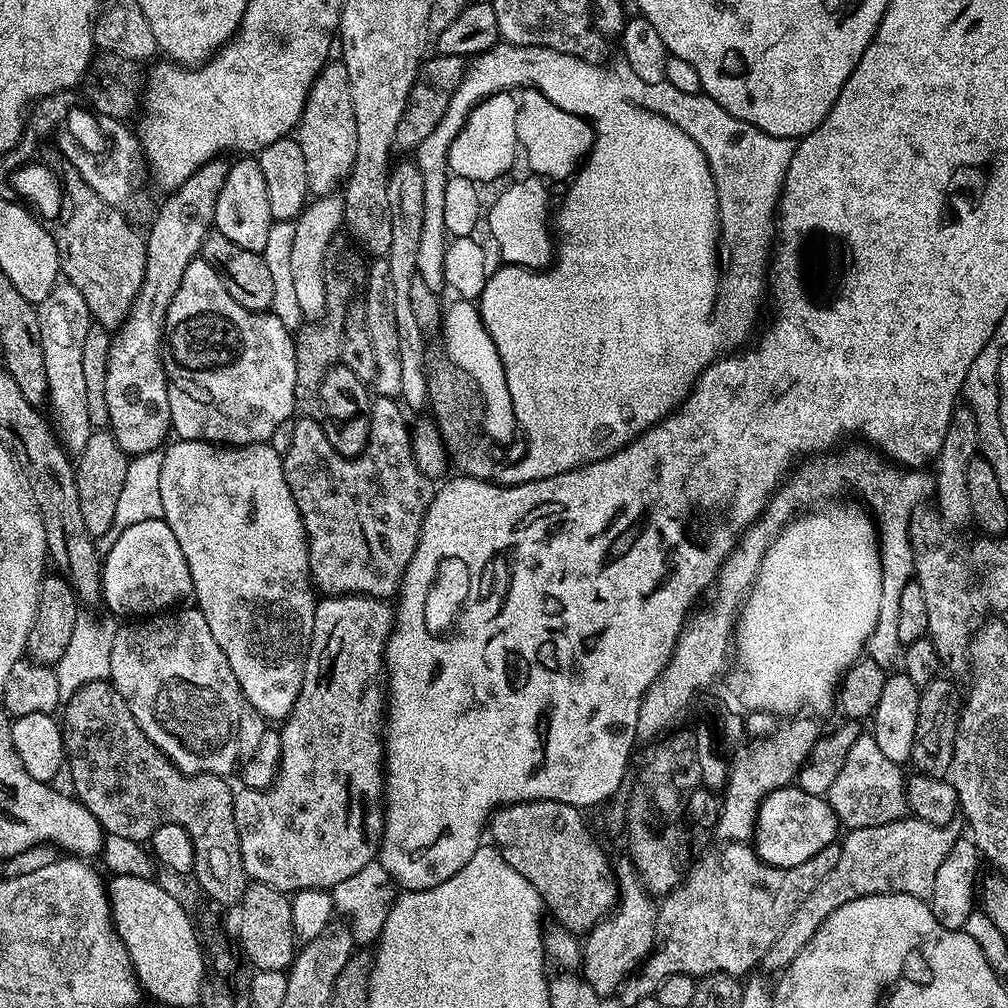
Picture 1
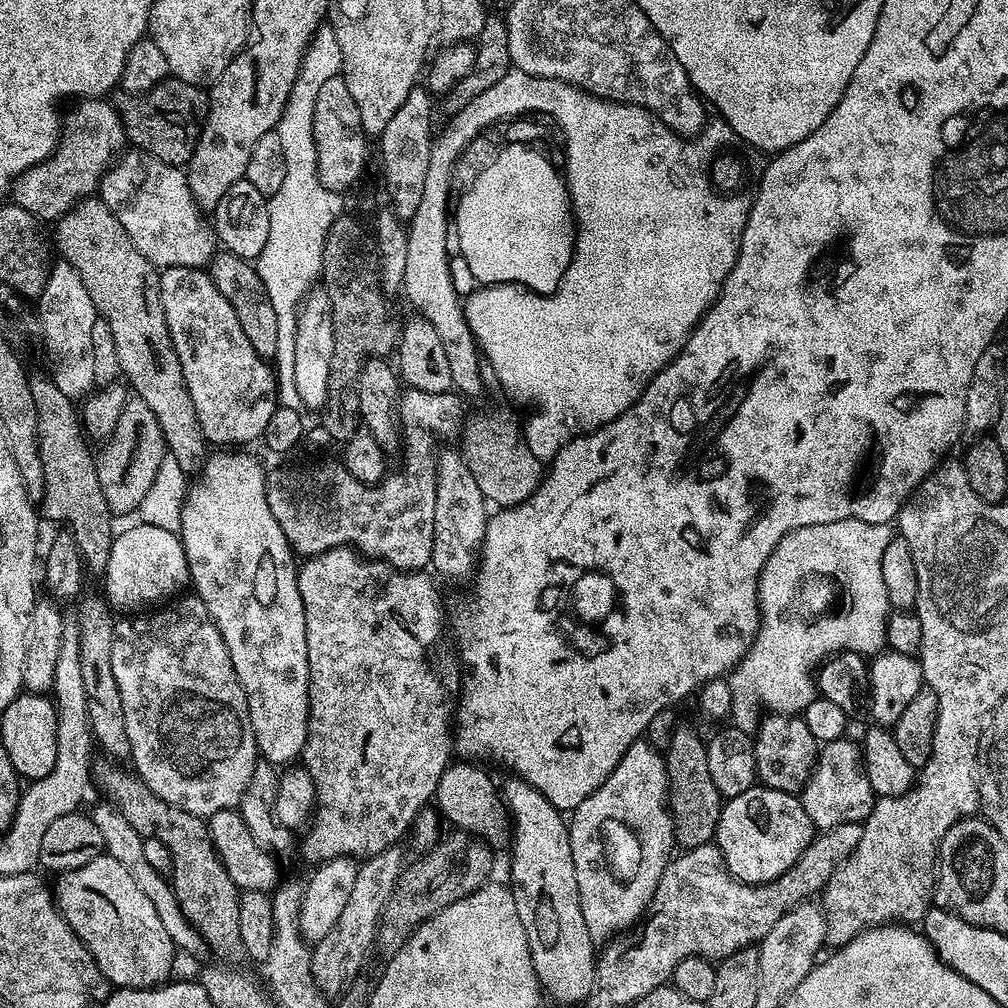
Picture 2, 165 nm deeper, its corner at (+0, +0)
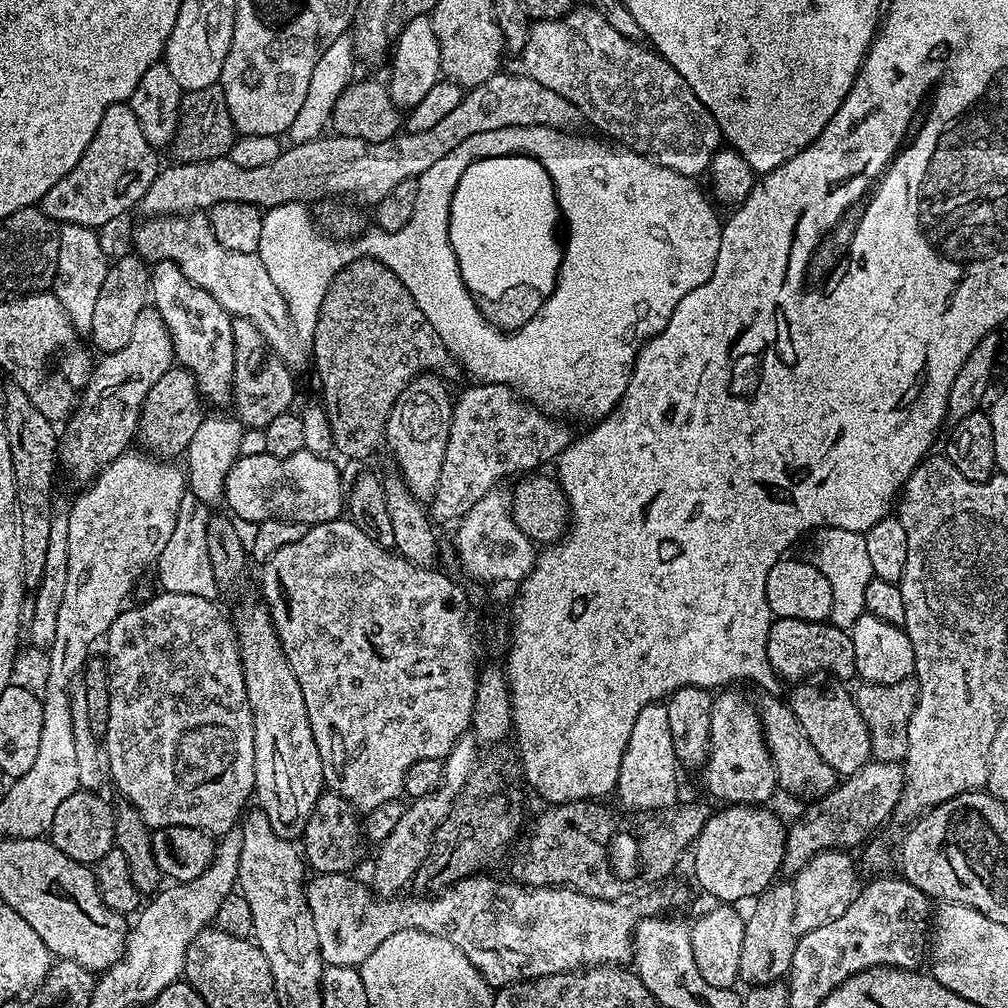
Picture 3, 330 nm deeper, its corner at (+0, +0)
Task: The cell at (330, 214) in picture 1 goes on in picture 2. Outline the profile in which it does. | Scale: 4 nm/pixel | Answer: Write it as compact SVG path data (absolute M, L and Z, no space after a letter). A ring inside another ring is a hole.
M313 287L300 304L294 334L294 386L302 397L305 409L323 409L330 386L330 358L334 358L334 314L328 290Z

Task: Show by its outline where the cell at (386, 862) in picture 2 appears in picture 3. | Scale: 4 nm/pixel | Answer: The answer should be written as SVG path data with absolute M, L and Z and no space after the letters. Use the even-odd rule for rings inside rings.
M474 735L460 736L458 742L454 742L454 750L450 750L450 754L443 759L444 769L440 785L430 794L415 797L411 801L412 805L409 803L405 807L402 818L399 819L394 830L378 844L375 849L377 850L376 865L372 868L370 884L379 895L387 898L403 893L407 889L404 887L407 884L409 887L415 881L416 871L430 854L430 846L438 826L442 826L442 822L446 822L446 814L450 814L450 806L454 802L454 798L460 793L462 786L466 786L466 778L470 778L470 774L476 769L478 761L481 759L482 753L479 750L481 751Z

